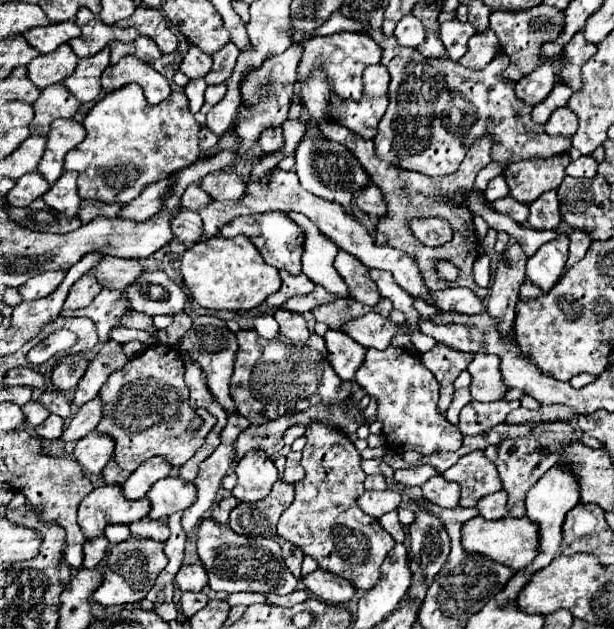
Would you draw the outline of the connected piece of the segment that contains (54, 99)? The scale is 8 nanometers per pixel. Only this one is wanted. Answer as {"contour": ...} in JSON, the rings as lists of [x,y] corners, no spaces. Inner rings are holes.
{"contour":[[[62,83],[42,89],[38,101],[34,103],[36,117],[30,125],[30,133],[46,135],[50,131],[50,123],[54,119],[58,119],[58,117],[70,119],[70,117],[74,117],[78,107],[80,107],[80,101]]]}

